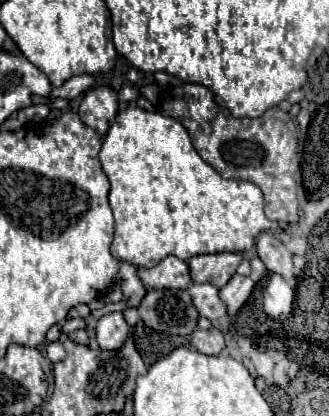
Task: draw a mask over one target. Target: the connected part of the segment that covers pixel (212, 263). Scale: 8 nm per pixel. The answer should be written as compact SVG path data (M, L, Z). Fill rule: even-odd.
M214 253L214 255L196 255L188 261L190 275L194 283L212 283L224 287L228 279L236 273L236 267L242 261L242 253Z

